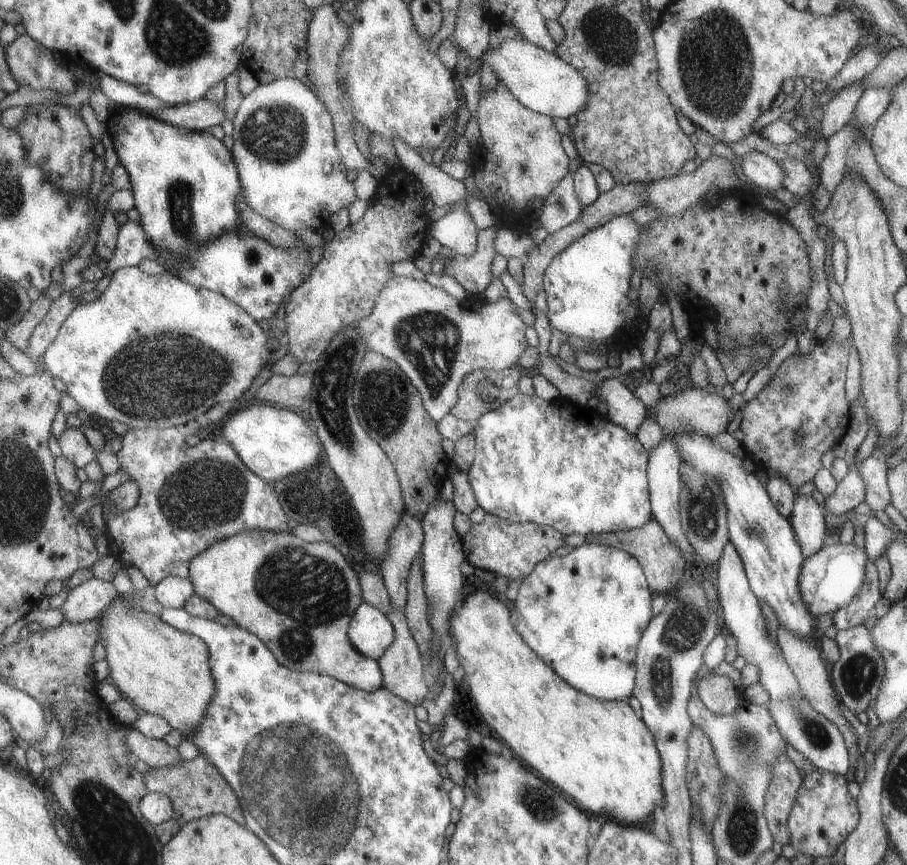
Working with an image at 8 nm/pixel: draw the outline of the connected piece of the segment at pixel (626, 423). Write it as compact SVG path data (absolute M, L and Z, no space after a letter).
M620 377L603 379L597 385L597 394L605 401L613 424L621 425L622 429L635 435L643 418L646 417L643 403L621 384Z

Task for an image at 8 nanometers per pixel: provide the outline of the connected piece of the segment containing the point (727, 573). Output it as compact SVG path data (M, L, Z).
M727 540L712 570L719 610L725 621L725 632L735 637L738 656L746 663L758 667L758 683L768 694L765 706L783 740L796 751L801 752L815 768L847 776L849 760L844 738L830 720L811 708L809 701L802 695L796 675L784 659L778 644L767 638L765 618L759 612L754 592L750 586L747 586L748 578L745 578L743 565L735 546Z

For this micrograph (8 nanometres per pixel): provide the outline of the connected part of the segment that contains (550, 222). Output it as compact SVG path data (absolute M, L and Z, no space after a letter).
M578 158L569 159L568 174L544 196L544 205L537 220L539 227L546 229L548 233L572 223L582 211L583 207L577 202L572 185L572 174L581 163Z

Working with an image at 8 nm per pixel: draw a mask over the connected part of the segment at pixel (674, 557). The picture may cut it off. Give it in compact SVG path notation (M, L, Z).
M655 519L649 520L643 526L635 527L631 531L615 531L612 533L603 533L602 535L585 535L584 542L613 547L635 557L640 567L644 569L648 588L654 590L652 592L654 595L661 594L664 597L667 596L686 577L685 570L688 567L684 562L684 557L675 548L670 538L665 534L664 529L661 528L661 525Z

